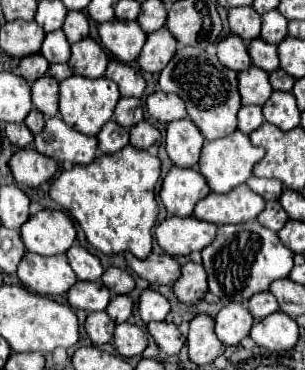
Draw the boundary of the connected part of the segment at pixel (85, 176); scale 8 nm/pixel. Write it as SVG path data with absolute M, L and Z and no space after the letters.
M125 146L119 150L119 156L99 156L91 166L73 166L65 170L59 178L53 180L49 188L49 196L57 202L71 218L79 222L83 228L87 242L101 250L103 254L119 254L131 252L135 258L147 258L151 252L151 228L157 220L157 202L155 202L155 184L161 174L161 162L157 156L151 156L145 150L137 150L133 146Z

